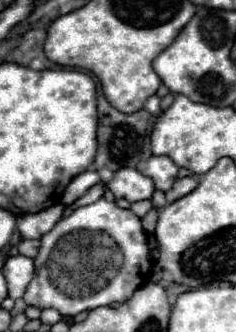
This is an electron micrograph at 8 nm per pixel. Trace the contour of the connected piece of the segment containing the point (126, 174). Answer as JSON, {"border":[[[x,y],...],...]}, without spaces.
{"border":[[[122,167],[114,173],[114,179],[106,185],[116,199],[126,199],[130,203],[150,199],[154,193],[154,183],[150,177],[142,175],[138,169]]]}

